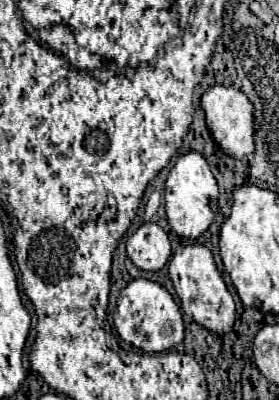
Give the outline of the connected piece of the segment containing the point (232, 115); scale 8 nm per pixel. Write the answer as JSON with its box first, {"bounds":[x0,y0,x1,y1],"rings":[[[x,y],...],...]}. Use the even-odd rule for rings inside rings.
{"bounds":[201,84,255,158],"rings":[[[219,84],[211,86],[201,96],[201,108],[205,110],[207,116],[207,128],[211,130],[215,142],[225,150],[227,156],[243,158],[255,150],[255,140],[253,140],[255,106],[241,90],[235,90],[233,86],[219,86]]]}

